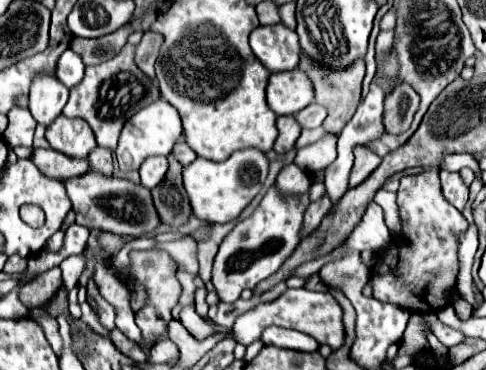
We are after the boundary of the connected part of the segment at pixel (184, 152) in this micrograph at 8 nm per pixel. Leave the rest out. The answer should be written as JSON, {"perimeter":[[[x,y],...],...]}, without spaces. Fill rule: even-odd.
{"perimeter":[[[178,142],[178,144],[174,146],[172,154],[176,156],[176,160],[178,160],[182,166],[188,166],[188,164],[192,164],[192,162],[198,158],[196,152],[194,152],[186,142]]]}

